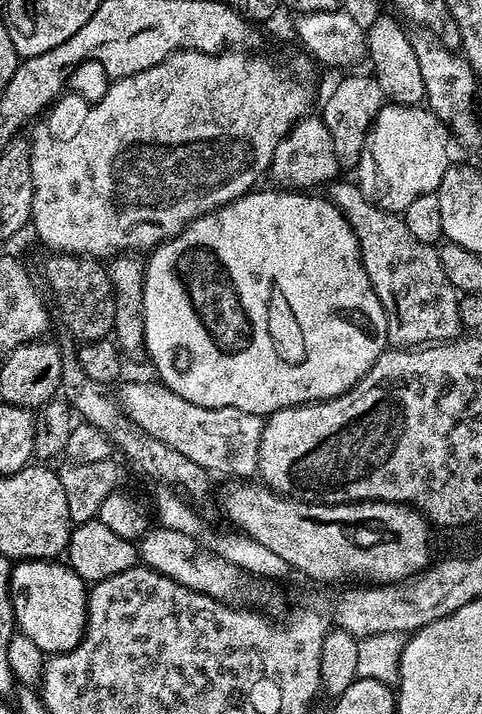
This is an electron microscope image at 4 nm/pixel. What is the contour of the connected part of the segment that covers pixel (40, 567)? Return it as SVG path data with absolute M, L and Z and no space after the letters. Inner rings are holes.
M55 559L22 560L13 563L10 568L10 587L12 590L12 614L14 624L19 631L34 642L45 654L68 652L84 637L84 627L88 621L88 588L86 582L67 563Z

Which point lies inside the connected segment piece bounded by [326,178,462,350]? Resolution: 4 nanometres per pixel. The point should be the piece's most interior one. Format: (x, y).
(421, 304)

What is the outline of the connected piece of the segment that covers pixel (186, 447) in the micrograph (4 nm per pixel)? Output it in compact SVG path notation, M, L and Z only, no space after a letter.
M128 384L118 392L120 408L146 434L186 454L209 474L221 472L232 478L252 478L258 472L258 446L262 442L265 417L237 408L207 408L186 402L165 384Z

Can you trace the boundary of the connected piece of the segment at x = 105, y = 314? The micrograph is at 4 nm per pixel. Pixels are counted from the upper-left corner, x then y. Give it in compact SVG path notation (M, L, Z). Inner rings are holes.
M51 253L44 264L44 276L58 302L71 335L81 343L107 339L114 324L114 294L105 265L95 257L72 253Z

